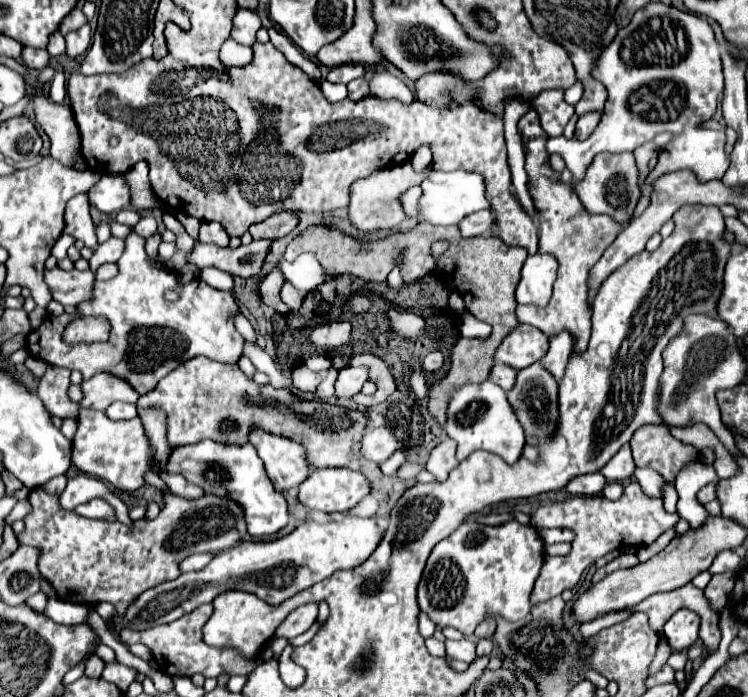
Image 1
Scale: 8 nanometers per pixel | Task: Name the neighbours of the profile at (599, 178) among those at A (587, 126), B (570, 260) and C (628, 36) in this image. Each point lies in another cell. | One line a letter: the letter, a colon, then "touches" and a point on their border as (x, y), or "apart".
A: apart
B: touches (590, 211)
C: touches (638, 182)

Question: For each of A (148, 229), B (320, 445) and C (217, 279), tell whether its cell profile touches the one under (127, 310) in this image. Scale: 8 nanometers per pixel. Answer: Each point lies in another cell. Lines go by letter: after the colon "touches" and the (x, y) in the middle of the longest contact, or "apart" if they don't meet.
A: touches (138, 234)
B: touches (184, 361)
C: touches (213, 287)

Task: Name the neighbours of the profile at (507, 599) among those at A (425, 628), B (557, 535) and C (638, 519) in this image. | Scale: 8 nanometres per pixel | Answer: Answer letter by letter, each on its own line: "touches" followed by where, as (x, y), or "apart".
A: touches (429, 618)
B: touches (541, 537)
C: touches (536, 579)

